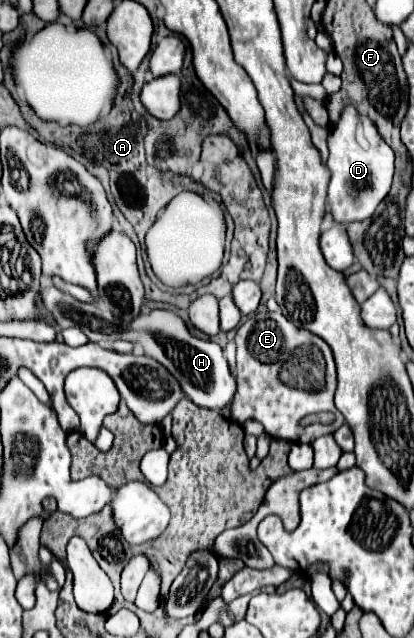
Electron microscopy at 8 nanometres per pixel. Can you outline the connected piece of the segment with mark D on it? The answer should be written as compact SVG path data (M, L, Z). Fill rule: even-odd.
M345 106L335 124L327 124L327 146L331 170L331 182L327 190L329 212L335 222L349 224L355 220L367 220L377 210L379 202L389 194L395 174L395 152L375 130L375 122L359 114L353 106Z

